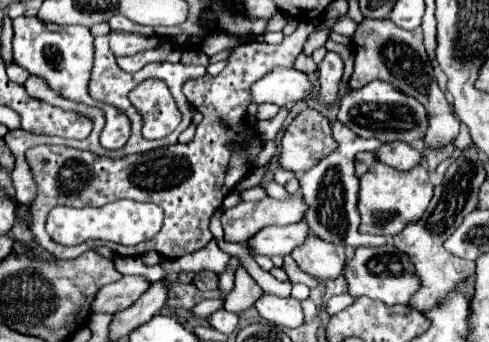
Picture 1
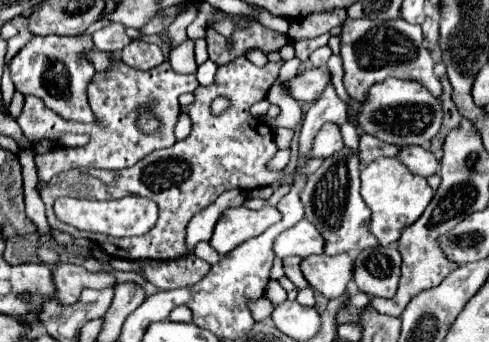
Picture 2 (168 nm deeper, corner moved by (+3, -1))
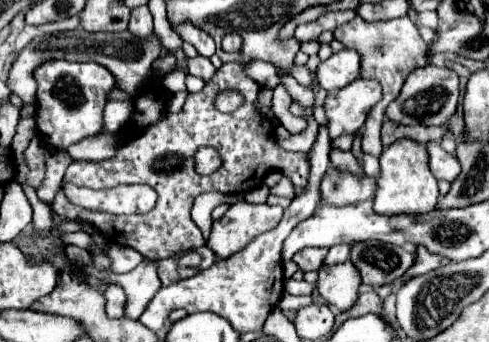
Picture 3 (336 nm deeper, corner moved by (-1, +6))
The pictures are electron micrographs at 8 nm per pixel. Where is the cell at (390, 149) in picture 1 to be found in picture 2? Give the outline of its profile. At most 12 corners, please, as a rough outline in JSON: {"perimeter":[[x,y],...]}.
{"perimeter":[[404,146],[400,160],[412,174],[438,174],[434,154],[420,146]]}

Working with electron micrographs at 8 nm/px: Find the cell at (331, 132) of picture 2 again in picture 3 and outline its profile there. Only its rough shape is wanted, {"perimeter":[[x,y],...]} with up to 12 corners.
{"perimeter":[[352,81],[324,99],[330,139],[354,135],[382,97],[376,81]]}

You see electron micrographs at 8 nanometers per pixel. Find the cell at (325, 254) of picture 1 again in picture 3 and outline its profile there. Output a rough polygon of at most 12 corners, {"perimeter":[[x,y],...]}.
{"perimeter":[[352,261],[322,265],[318,293],[346,311],[358,299]]}

